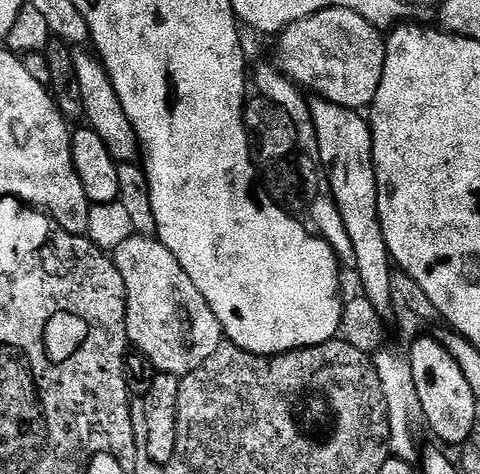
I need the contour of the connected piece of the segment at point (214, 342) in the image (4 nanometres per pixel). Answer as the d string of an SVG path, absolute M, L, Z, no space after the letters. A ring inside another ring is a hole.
M135 234L116 246L112 259L120 278L124 278L127 341L148 358L155 373L167 372L181 378L196 366L204 366L224 343L222 327L172 250L153 236Z

